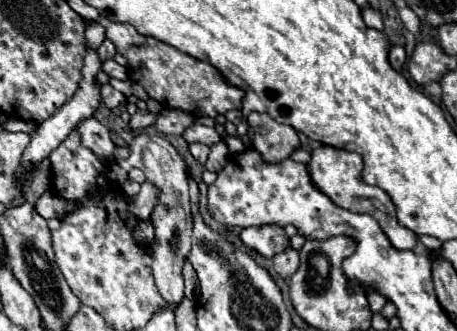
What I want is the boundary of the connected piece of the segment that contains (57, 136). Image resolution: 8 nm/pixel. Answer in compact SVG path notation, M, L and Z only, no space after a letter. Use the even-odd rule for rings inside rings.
M88 48L86 58L84 58L84 68L82 68L80 90L74 94L74 98L72 98L68 104L64 104L56 114L52 114L52 118L48 118L48 120L44 120L42 124L38 124L38 130L36 130L36 134L32 136L32 142L28 144L28 148L26 148L26 152L24 152L24 162L28 162L28 164L38 164L38 162L44 160L46 156L50 156L50 152L76 128L76 124L78 124L80 120L94 116L94 110L96 110L98 104L100 104L100 86L94 82L94 76L100 72L100 66L102 66L102 64L100 64L100 60L98 60L96 50Z

